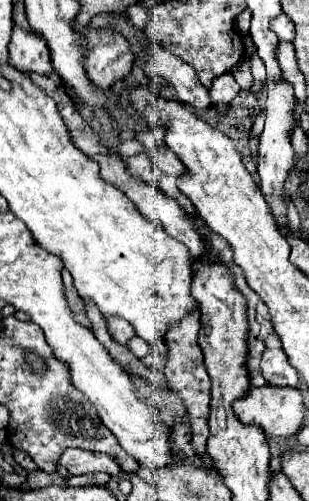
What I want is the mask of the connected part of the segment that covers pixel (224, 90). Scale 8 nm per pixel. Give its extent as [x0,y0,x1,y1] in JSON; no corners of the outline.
[211,73,241,105]

